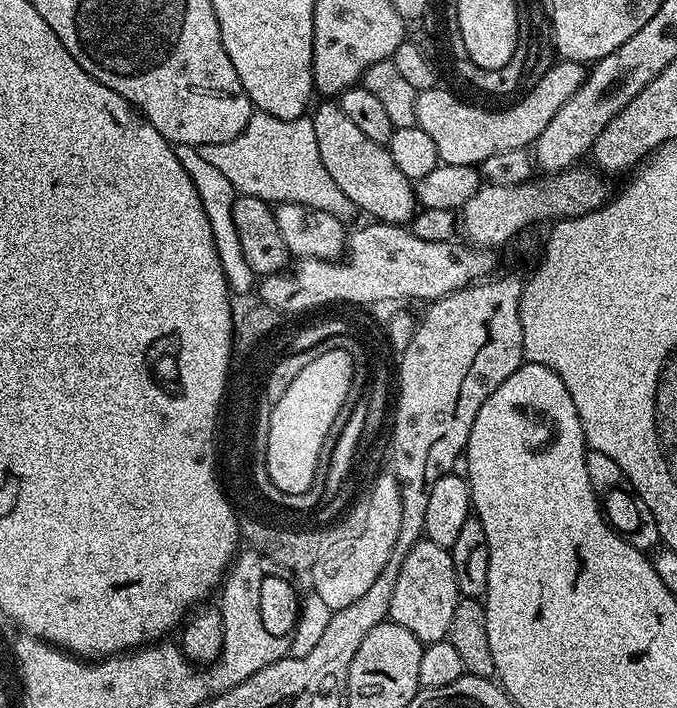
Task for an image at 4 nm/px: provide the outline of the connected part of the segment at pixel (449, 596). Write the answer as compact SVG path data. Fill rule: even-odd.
M422 538L414 546L414 550L406 554L402 570L398 570L398 582L394 586L394 595L390 598L388 615L391 623L406 626L406 630L410 630L414 638L427 646L447 637L450 622L454 619L454 606L461 598L454 578L451 551Z

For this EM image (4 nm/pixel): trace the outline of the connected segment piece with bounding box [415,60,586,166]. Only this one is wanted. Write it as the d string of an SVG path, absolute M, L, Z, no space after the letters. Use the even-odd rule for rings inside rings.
M560 60L553 63L552 68L546 70L546 74L542 74L542 78L538 78L538 82L533 88L529 88L523 93L525 96L517 104L512 104L509 108L502 109L501 112L491 112L488 108L467 104L466 101L459 100L454 93L447 92L443 86L437 86L425 92L417 92L415 127L426 130L426 134L430 134L430 139L434 141L434 146L438 149L441 164L480 166L491 155L501 154L506 150L527 149L529 146L535 145L542 130L546 130L546 126L550 126L550 118L554 118L554 114L559 108L584 85L585 79L585 65L575 64L572 60Z

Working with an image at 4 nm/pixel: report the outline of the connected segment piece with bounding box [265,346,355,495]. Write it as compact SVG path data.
M337 346L327 354L321 354L315 362L308 363L307 367L294 377L294 382L286 386L286 394L282 394L282 398L278 398L271 405L265 466L269 471L270 480L278 490L296 495L310 490L318 465L318 452L326 442L326 434L329 433L334 418L342 408L342 402L346 401L346 394L349 393L351 380L354 378L354 370L354 362L348 353L348 348Z

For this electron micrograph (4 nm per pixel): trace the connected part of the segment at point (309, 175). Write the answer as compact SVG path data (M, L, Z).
M256 110L238 138L225 144L202 144L199 149L206 162L211 162L224 177L230 178L239 195L256 196L273 206L298 202L334 214L345 222L351 221L354 206L350 198L338 190L326 166L322 166L311 119L283 120Z

